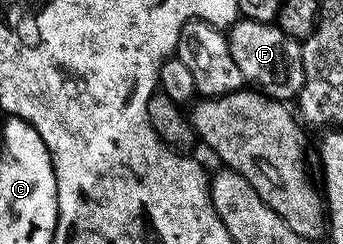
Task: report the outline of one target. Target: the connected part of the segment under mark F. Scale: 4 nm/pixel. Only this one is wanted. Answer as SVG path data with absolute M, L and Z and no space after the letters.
M243 17L236 20L227 37L230 57L234 57L238 69L242 69L242 77L253 88L281 101L292 101L299 96L304 87L301 40L290 38L279 25L250 21Z

